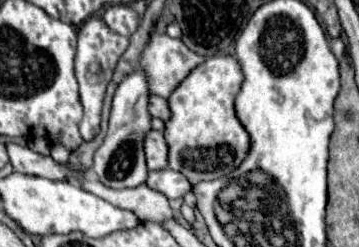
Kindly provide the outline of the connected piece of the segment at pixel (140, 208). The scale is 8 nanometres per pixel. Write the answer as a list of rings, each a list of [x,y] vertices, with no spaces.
[[[89,175],[89,177],[81,179],[81,187],[85,187],[89,193],[95,193],[101,199],[105,199],[121,209],[135,213],[139,221],[161,223],[161,221],[173,219],[173,211],[167,203],[167,197],[161,195],[159,191],[149,189],[147,185],[139,185],[133,189],[107,189],[105,185],[99,183],[97,177]]]

